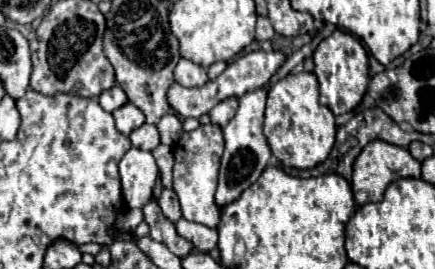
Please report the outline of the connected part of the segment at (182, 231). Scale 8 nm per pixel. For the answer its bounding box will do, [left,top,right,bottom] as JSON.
[176,218,218,252]

